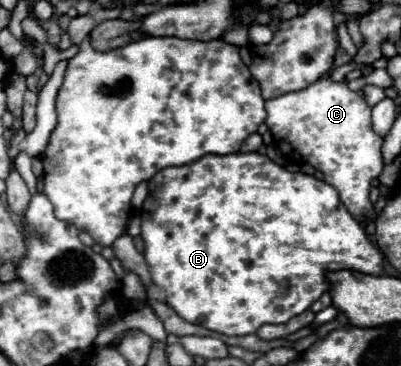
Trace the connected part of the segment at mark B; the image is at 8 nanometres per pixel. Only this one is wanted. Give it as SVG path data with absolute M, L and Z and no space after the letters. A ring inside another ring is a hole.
M237 152L237 154L227 154L227 156L207 154L207 156L199 158L197 162L191 162L185 166L169 166L165 170L159 170L149 180L149 198L145 200L143 210L151 220L151 222L143 222L141 234L143 234L143 242L145 242L145 260L149 264L153 284L167 292L167 304L181 318L185 318L187 322L205 326L219 334L245 336L245 334L257 332L263 324L285 324L293 316L305 312L315 300L321 298L323 292L327 292L331 288L331 284L327 280L327 272L347 268L347 270L355 270L361 274L373 274L373 276L385 274L385 268L383 268L385 258L383 258L381 250L369 242L365 230L343 206L343 202L339 200L339 194L333 186L329 186L323 180L317 180L315 176L303 174L303 172L289 172L259 152L245 152L245 154Z

